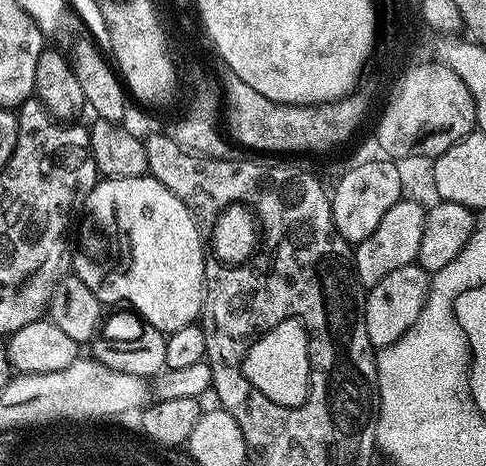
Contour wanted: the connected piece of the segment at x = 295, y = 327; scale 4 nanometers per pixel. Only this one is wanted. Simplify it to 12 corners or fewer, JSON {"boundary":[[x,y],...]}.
{"boundary":[[288,319],[253,343],[244,377],[284,407],[309,396],[308,328]]}

